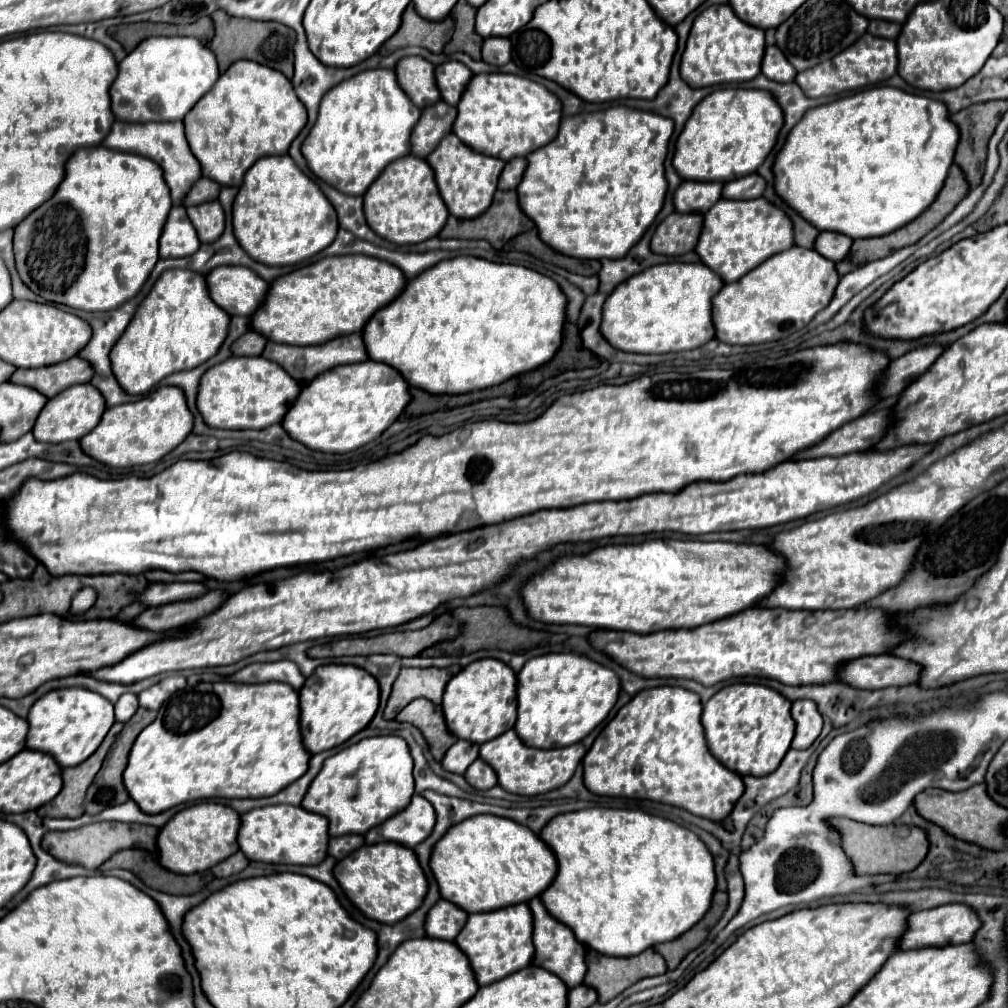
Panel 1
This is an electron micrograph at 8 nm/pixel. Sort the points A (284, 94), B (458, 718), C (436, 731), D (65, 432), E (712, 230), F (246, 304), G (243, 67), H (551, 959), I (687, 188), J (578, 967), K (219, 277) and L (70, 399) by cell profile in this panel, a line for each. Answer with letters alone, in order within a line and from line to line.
A G
B
C
D L
E
F K
H J
I

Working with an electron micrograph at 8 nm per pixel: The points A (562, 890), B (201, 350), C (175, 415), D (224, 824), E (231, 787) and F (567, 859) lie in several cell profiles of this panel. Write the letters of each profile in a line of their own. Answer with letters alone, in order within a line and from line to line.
A F
B
C
D
E

